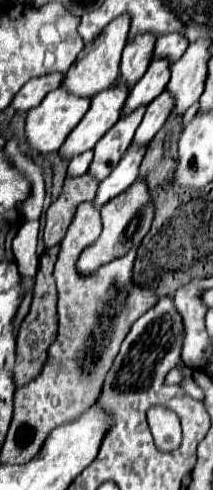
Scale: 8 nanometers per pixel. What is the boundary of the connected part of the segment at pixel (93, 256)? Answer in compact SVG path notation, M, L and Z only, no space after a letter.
M146 181L132 183L124 193L110 199L100 209L100 213L102 213L102 233L92 245L88 245L82 251L82 255L78 259L78 271L82 275L90 275L100 265L110 263L110 261L126 255L126 251L130 251L132 245L140 243L144 239L144 235L150 231L150 225L152 225L152 219L154 219L154 199L150 197Z

